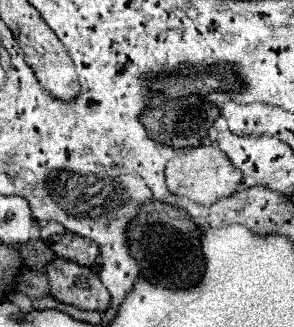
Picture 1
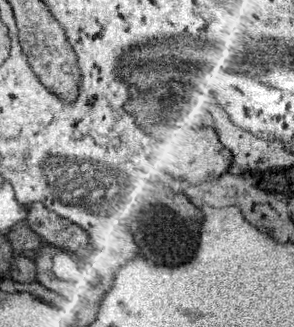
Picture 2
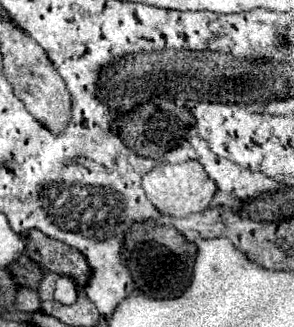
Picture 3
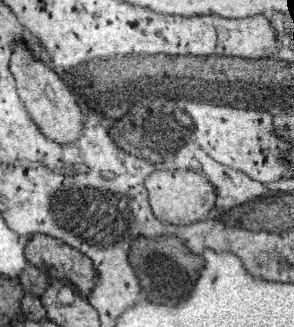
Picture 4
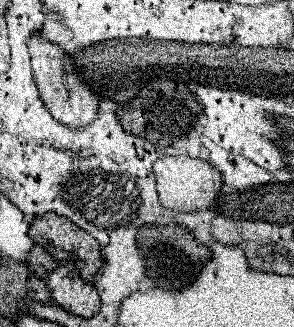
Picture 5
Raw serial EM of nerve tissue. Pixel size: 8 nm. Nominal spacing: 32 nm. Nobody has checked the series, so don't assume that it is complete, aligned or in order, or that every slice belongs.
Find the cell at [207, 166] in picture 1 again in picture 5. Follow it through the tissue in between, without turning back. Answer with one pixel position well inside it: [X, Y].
[186, 184]

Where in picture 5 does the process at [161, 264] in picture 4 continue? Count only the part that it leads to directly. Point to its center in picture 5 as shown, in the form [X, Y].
[173, 258]

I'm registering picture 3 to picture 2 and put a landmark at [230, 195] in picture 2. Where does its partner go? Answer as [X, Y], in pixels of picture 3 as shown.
[219, 223]

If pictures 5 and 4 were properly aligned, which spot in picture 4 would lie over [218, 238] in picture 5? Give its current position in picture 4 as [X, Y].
[213, 251]

